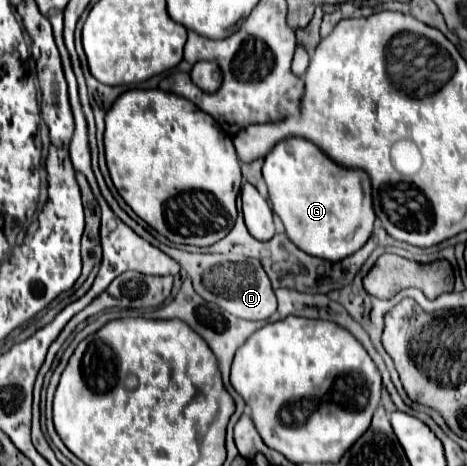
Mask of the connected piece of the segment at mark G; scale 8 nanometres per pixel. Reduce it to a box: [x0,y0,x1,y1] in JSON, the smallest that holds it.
[262,137,374,261]

